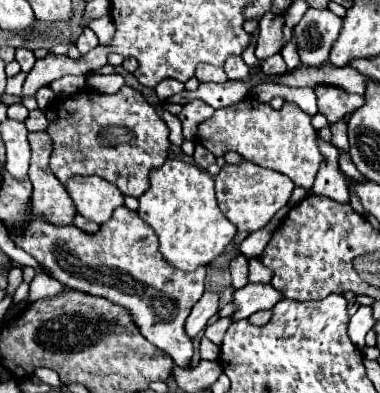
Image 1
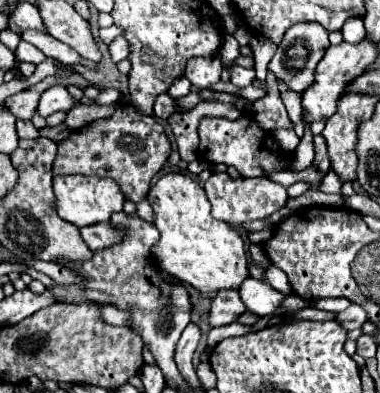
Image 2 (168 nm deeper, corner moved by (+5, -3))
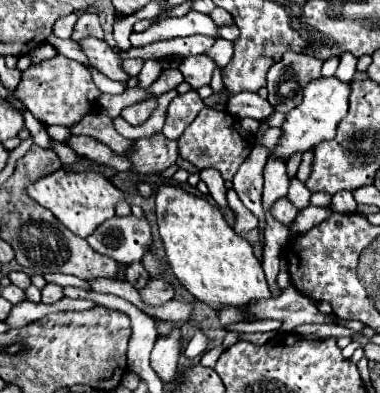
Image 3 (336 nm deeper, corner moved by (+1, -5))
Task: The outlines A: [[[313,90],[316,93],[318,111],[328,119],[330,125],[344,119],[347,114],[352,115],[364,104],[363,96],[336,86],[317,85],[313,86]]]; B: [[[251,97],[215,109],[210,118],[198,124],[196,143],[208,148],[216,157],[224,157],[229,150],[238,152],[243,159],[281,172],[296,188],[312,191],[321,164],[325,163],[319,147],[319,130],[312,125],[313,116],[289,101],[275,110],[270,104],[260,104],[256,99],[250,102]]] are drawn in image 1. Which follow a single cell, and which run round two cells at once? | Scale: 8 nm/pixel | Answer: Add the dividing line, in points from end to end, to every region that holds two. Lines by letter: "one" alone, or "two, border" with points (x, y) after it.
A: one
B: one

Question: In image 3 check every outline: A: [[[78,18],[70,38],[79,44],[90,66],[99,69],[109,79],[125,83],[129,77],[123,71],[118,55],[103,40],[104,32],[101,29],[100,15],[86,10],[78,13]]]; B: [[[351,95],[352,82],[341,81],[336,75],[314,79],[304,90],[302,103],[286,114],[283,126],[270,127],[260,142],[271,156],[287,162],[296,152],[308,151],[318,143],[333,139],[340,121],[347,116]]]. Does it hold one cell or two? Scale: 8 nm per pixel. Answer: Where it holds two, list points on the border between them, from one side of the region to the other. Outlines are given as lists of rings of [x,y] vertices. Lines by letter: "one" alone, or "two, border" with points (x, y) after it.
A: two, border (102, 38), (84, 35), (75, 41)
B: two, border (282, 127), (283, 133), (281, 138), (275, 149), (269, 153)

